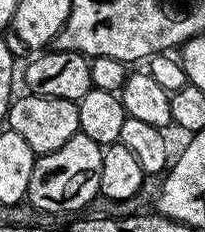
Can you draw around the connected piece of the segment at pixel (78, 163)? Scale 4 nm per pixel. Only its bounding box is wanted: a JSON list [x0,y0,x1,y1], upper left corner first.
[28,132,103,212]

